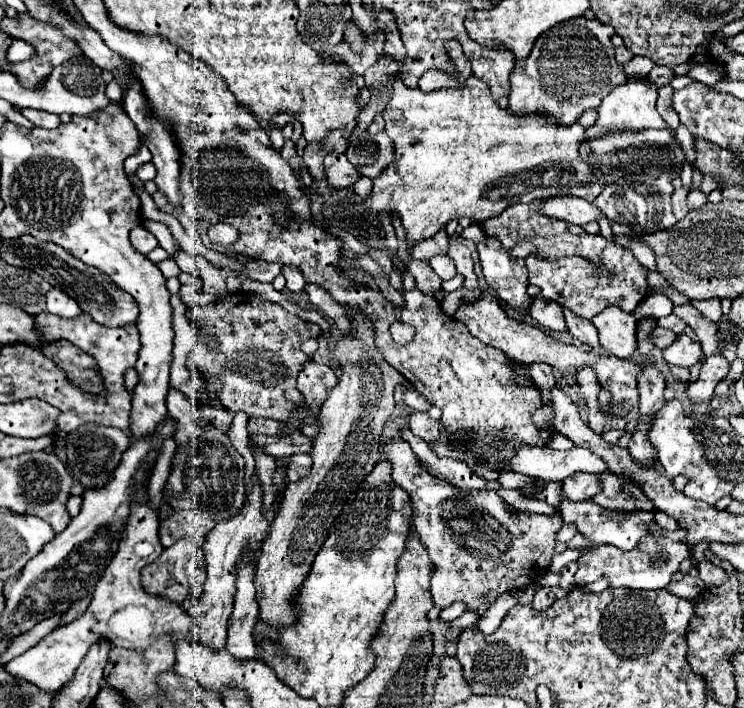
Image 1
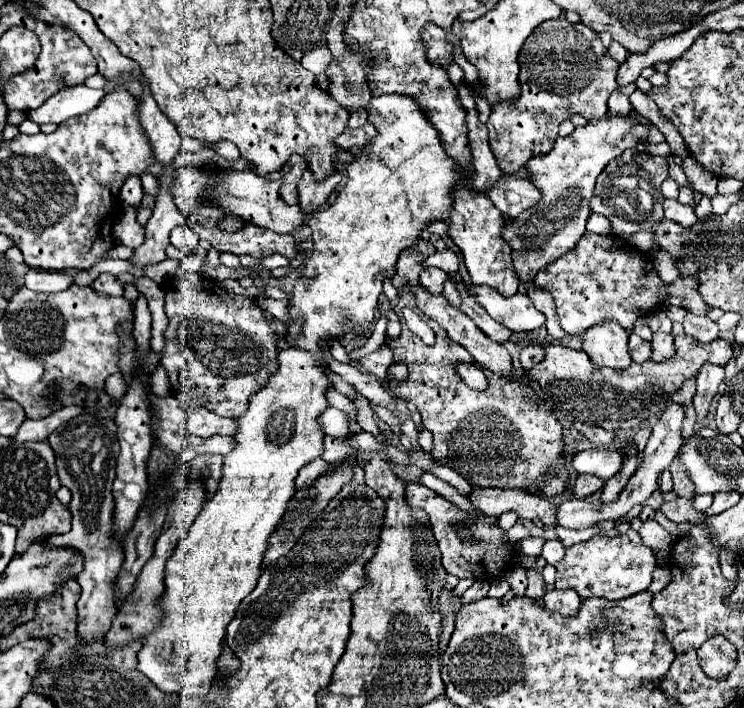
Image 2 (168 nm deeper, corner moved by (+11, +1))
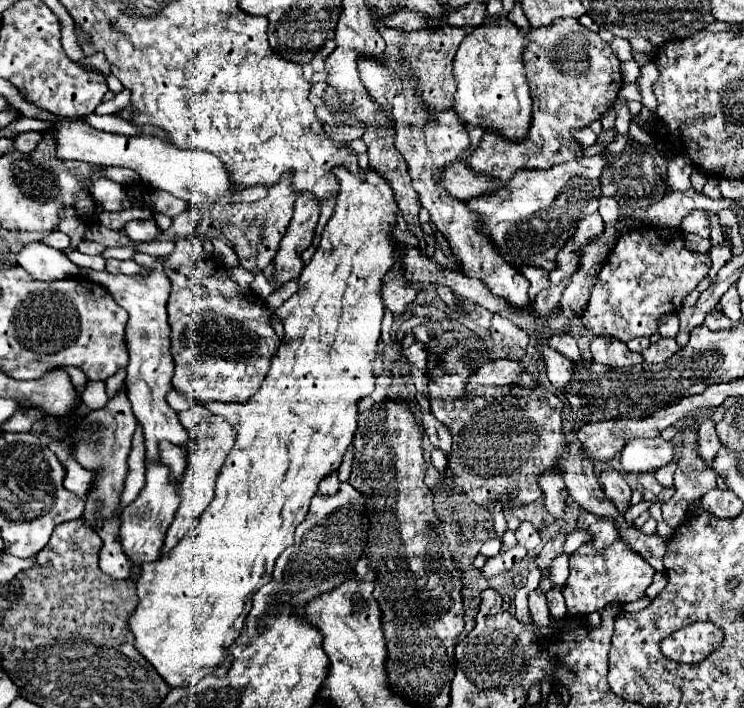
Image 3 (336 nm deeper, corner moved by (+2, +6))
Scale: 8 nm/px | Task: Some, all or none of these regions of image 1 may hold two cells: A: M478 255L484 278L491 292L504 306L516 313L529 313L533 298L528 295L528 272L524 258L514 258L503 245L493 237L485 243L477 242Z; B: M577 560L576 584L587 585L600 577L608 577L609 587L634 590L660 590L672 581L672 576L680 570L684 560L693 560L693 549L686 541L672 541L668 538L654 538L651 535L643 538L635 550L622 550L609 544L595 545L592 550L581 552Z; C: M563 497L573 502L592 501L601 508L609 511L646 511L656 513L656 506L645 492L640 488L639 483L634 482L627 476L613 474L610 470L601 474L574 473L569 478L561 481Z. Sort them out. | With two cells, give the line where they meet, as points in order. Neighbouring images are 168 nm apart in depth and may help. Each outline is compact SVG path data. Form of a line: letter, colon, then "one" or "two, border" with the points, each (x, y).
A: one
B: one
C: two, border (598, 475), (600, 489), (591, 500)

